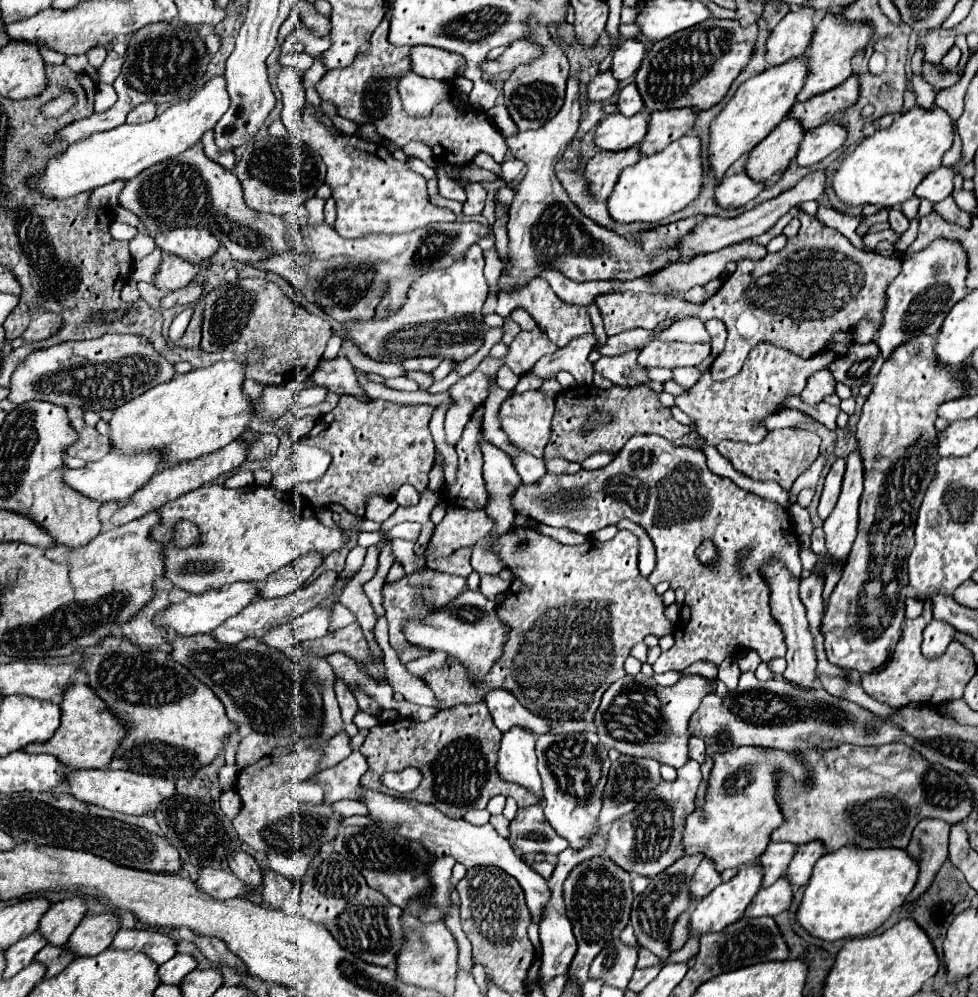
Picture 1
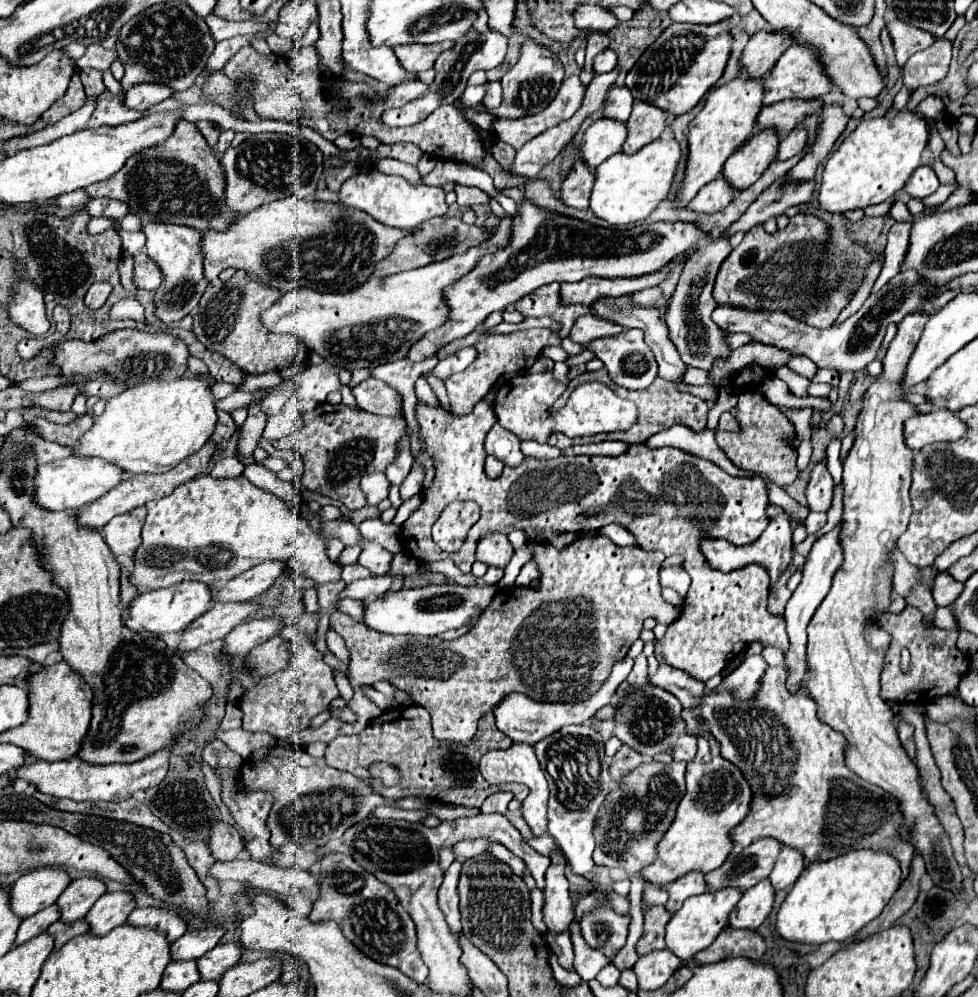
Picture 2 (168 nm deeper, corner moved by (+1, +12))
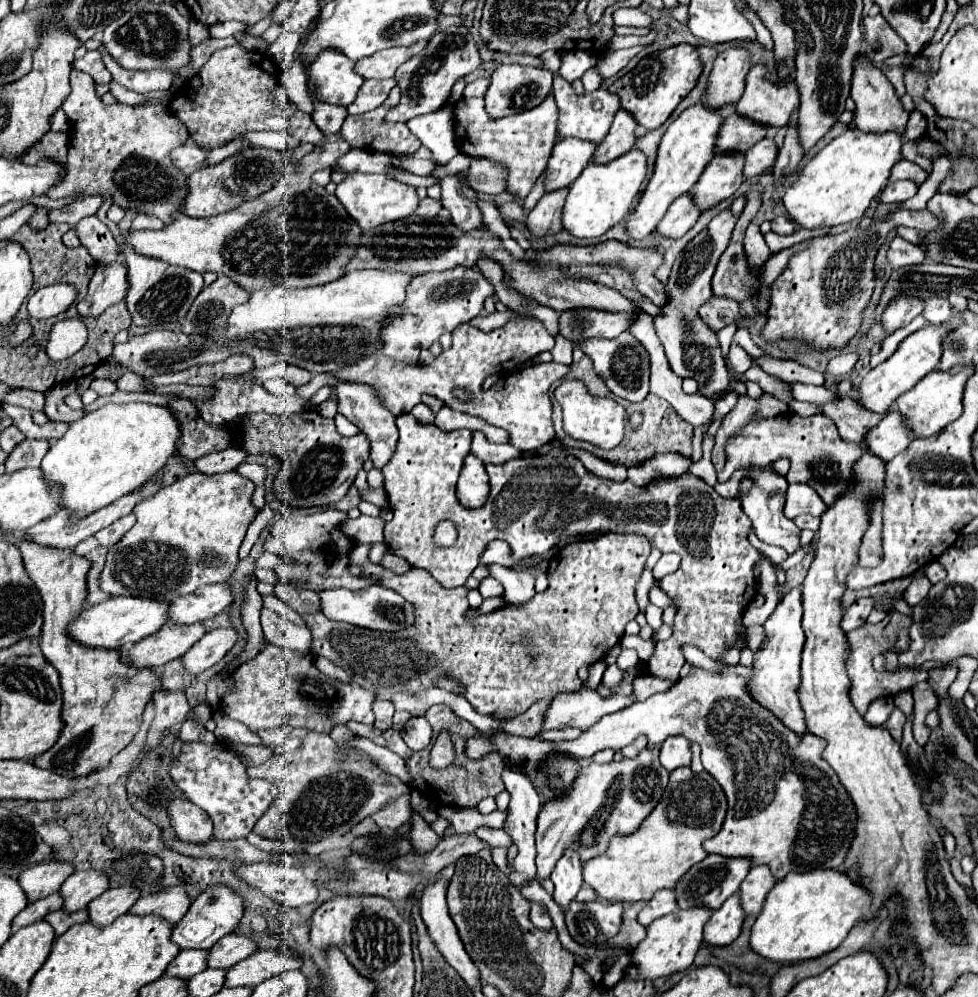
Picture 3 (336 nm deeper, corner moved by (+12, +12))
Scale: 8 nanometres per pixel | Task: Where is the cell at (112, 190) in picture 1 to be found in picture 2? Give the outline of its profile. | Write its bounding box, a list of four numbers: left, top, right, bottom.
[56,190,88,208]

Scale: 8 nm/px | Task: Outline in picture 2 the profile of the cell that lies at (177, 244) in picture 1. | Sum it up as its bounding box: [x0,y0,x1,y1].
[142,224,208,324]

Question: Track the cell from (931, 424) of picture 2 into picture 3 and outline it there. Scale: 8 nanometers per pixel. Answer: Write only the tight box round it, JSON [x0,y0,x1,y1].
[867,410,915,462]

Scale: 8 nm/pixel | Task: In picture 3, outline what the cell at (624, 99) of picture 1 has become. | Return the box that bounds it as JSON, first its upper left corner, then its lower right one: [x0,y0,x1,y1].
[553,72,619,142]

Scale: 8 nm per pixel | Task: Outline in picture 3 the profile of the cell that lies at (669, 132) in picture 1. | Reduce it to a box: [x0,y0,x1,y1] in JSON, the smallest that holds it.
[593,108,639,164]

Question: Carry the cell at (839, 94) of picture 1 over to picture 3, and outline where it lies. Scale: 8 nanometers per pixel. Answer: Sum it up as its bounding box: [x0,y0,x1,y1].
[717,114,769,152]

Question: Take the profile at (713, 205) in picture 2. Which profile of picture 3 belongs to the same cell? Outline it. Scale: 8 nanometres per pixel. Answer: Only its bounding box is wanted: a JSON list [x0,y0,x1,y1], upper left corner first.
[655,194,701,238]

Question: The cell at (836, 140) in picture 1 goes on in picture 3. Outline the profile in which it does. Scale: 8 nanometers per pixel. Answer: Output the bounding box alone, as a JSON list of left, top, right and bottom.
[743,138,779,178]

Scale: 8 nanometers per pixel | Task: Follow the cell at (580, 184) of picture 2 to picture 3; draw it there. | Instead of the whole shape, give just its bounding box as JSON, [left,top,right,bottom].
[525,188,569,236]

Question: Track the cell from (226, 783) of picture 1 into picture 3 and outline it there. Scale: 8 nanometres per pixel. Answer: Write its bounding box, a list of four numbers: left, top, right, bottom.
[179,720,217,744]

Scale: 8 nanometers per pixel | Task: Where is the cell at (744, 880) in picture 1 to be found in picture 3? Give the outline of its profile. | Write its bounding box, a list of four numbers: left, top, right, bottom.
[633,908,711,980]

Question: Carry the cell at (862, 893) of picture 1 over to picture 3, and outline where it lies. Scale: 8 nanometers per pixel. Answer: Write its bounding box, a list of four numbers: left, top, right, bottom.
[749,868,871,964]

